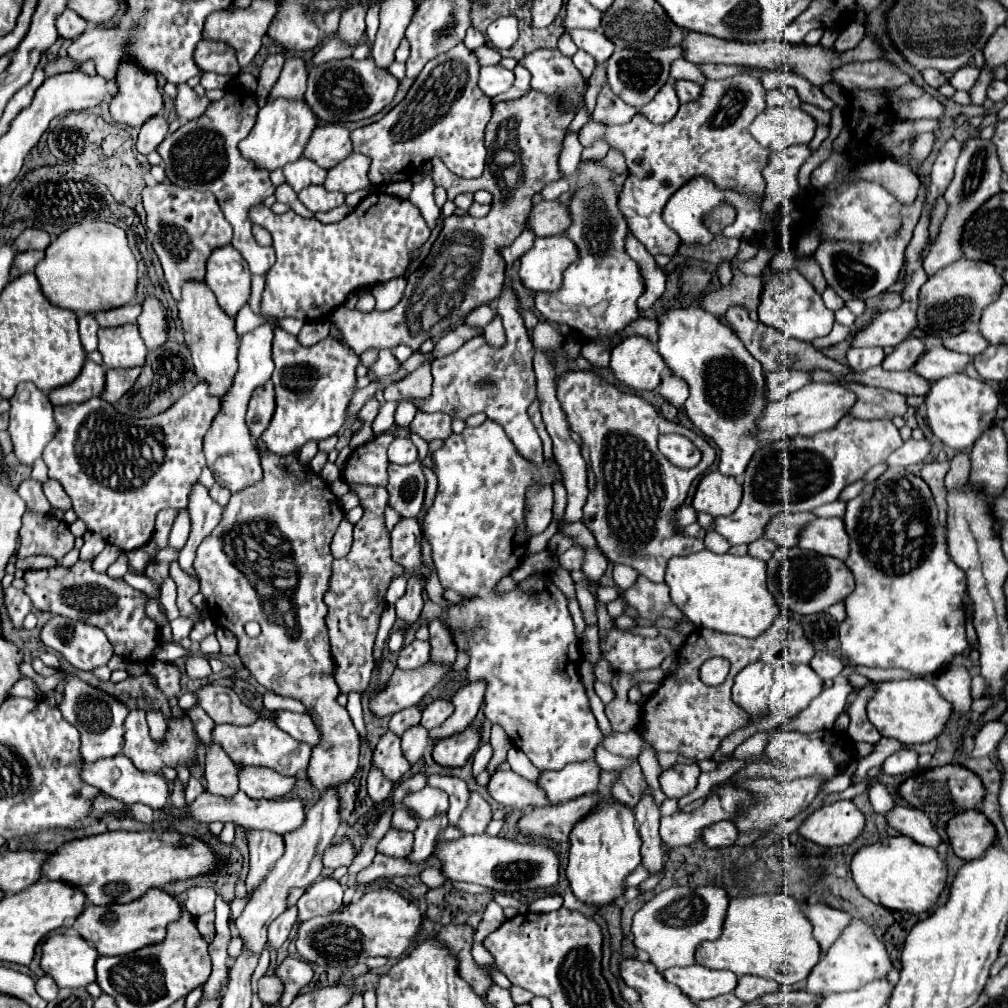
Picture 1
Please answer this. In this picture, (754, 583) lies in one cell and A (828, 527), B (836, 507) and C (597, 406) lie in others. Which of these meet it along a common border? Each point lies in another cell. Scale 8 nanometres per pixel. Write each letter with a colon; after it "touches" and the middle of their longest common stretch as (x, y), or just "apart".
A: apart
B: apart
C: touches (679, 556)

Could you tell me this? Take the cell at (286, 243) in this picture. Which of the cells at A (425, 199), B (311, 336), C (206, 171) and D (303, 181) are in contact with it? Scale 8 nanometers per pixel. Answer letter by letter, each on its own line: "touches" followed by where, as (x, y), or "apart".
A: touches (420, 214)
B: touches (317, 319)
C: touches (250, 210)
D: apart

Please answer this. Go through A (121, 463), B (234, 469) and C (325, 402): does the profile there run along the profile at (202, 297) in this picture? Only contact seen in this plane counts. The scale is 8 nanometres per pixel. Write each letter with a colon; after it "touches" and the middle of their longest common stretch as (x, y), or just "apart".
A: touches (208, 391)
B: touches (236, 369)
C: apart

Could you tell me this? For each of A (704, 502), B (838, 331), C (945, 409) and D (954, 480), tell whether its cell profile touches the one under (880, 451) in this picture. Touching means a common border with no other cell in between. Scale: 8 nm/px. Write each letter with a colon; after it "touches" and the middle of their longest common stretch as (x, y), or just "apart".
A: touches (737, 506)
B: apart
C: apart
D: apart

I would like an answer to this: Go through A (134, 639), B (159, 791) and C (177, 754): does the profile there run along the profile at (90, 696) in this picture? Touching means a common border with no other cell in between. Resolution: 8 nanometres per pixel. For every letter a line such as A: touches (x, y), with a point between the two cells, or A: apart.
A: apart
B: touches (100, 758)
C: touches (124, 731)

